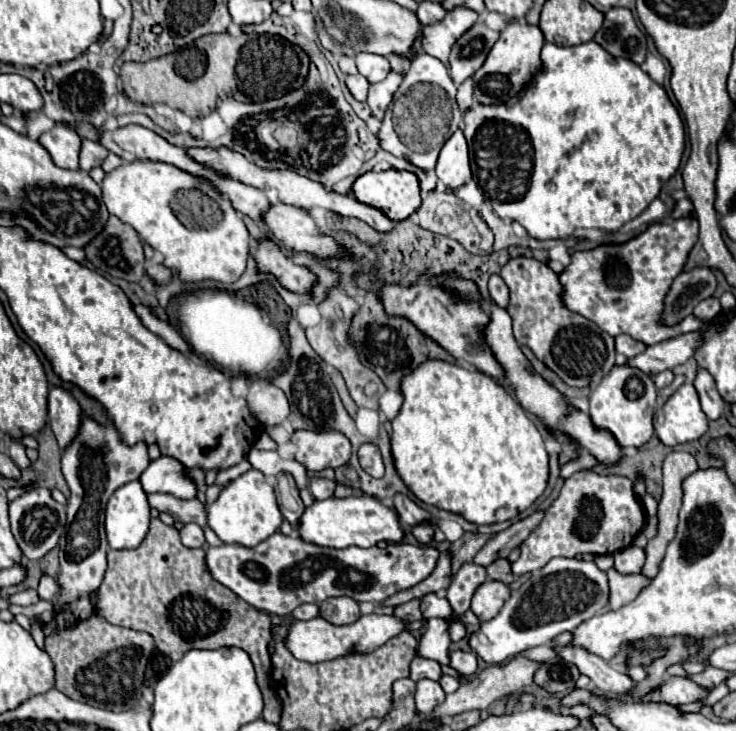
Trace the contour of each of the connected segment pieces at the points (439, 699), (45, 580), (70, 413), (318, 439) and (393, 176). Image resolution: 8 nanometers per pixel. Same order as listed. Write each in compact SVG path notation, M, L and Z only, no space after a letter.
M431 679L417 681L415 701L419 711L433 711L433 707L443 703L443 699L445 699L445 693L437 681L431 681Z
M43 573L43 575L41 575L41 579L39 579L39 587L37 587L37 591L39 591L39 597L41 597L41 599L53 601L53 599L55 599L55 595L59 593L57 577Z
M63 387L49 389L49 425L59 441L59 447L65 449L67 443L75 437L75 431L81 423L81 407L71 391Z
M295 431L291 441L297 447L295 459L311 471L323 471L325 467L341 467L349 463L351 443L343 433L313 433L313 431Z
M367 171L353 183L353 193L395 223L407 219L421 205L419 179L411 171Z

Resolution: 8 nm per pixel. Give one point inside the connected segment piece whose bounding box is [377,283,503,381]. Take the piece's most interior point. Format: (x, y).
(456, 325)

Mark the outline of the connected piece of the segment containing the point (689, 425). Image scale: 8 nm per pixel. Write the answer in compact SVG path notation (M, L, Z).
M683 383L667 399L667 403L657 409L653 425L659 439L669 447L687 441L697 441L709 429L709 419L699 405L695 385Z

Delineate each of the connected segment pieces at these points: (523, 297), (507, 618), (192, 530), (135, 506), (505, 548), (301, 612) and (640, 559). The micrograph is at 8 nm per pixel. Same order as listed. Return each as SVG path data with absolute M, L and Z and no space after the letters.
M533 257L511 259L501 277L509 287L507 311L513 317L513 333L519 345L529 347L553 373L569 387L595 387L615 365L613 337L589 319L563 307L561 283L557 275Z
M553 557L543 569L533 571L531 577L511 593L497 617L481 623L479 631L469 635L469 645L487 663L503 663L525 649L547 645L559 633L573 631L583 619L605 611L607 605L609 583L605 571L593 561Z
M187 523L183 525L183 529L179 531L181 535L181 543L185 547L203 547L205 545L205 537L203 537L203 529L197 523Z
M131 481L111 495L105 509L107 541L113 549L135 549L149 529L149 501L139 481Z
M535 511L535 513L531 513L529 517L521 519L519 523L511 525L509 529L497 533L497 535L491 537L491 539L485 543L485 547L475 555L473 563L475 563L475 565L481 565L481 567L489 567L493 561L497 561L497 559L501 559L501 557L507 557L511 549L519 547L519 545L531 535L531 531L541 523L541 519L543 519L543 511Z
M303 603L293 611L293 617L297 621L307 621L307 619L313 619L315 615L319 615L319 607L315 603Z
M629 545L623 551L615 551L615 569L619 573L639 573L645 563L645 551L637 545Z

